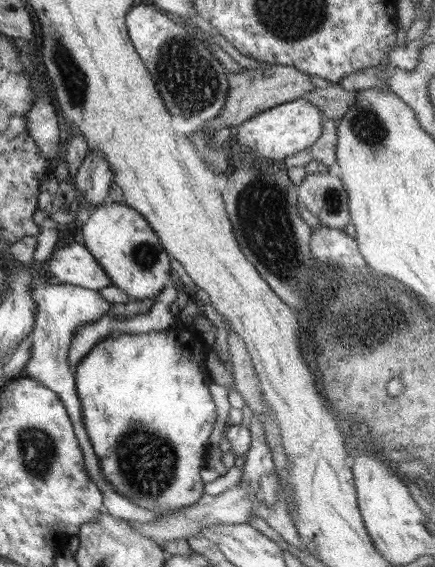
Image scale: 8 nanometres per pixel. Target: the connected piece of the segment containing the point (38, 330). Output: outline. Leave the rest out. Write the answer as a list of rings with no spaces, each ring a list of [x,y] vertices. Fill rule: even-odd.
[[[45,282],[39,286],[37,285],[34,290],[32,290],[32,297],[34,297],[34,301],[36,301],[34,326],[31,332],[32,336],[34,336],[34,343],[30,357],[22,369],[22,372],[20,372],[20,377],[34,378],[34,380],[42,382],[46,388],[54,390],[61,398],[70,417],[70,421],[72,421],[74,434],[80,444],[82,454],[84,454],[86,471],[90,479],[102,490],[103,504],[108,513],[118,519],[136,521],[144,524],[157,519],[160,520],[161,515],[157,511],[143,509],[132,503],[128,498],[124,498],[118,494],[112,487],[112,484],[106,481],[104,476],[102,476],[99,459],[96,456],[94,447],[92,447],[92,443],[90,443],[90,438],[84,427],[84,421],[82,421],[82,409],[80,409],[82,401],[78,398],[78,391],[76,391],[76,366],[72,366],[68,362],[69,346],[74,332],[88,322],[98,321],[98,319],[102,318],[102,316],[112,309],[113,304],[104,300],[104,297],[100,295],[100,291],[58,282]]]

